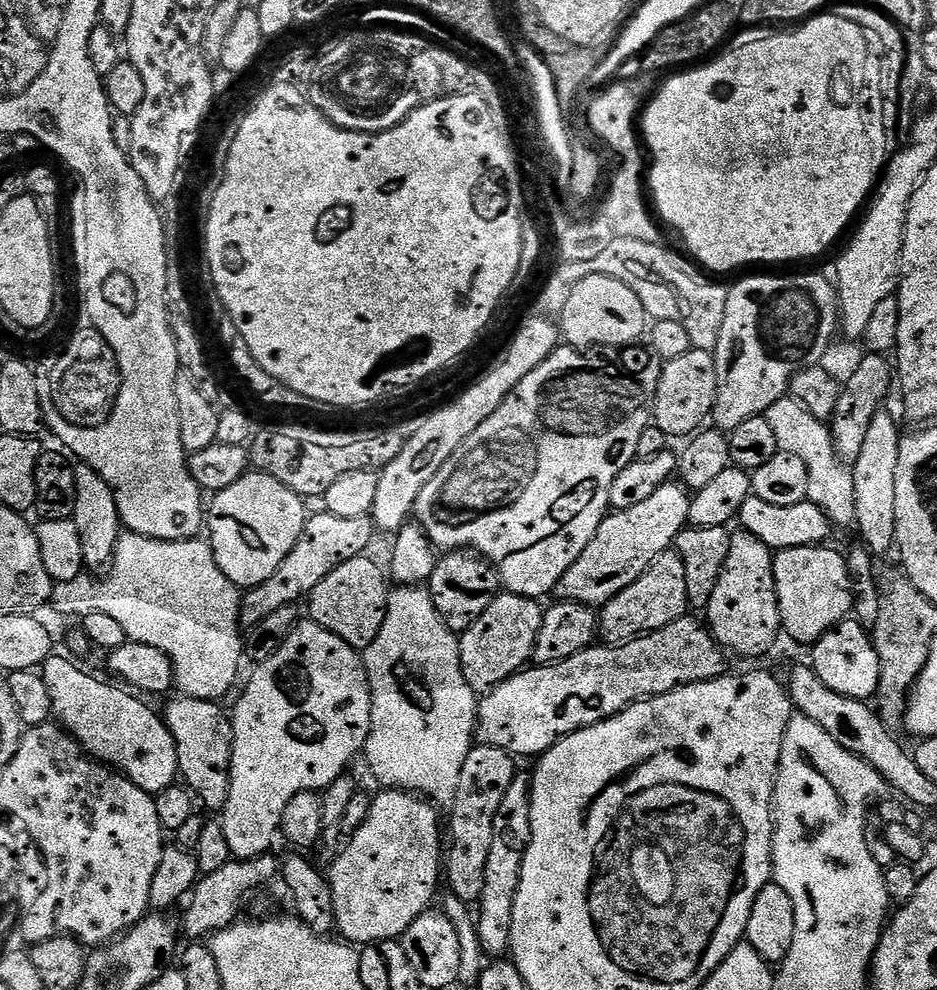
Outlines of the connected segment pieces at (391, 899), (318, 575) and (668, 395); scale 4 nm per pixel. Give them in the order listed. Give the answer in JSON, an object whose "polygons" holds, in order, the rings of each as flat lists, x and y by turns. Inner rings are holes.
{"polygons":[[[380,790,372,796,370,814,362,826,358,826,356,833,339,849,335,860,331,861,330,879,332,882,332,893,334,894,334,914,336,915,337,933,341,932,345,941,356,946,366,944,378,944,381,940,394,940,403,937,404,931,418,918,418,914,429,911,433,907,432,899,436,896,436,887,442,884,442,848,440,852,440,816,437,805,429,802,419,794,413,794,403,790]],[[320,510,317,516,309,515,304,522,304,529,290,554,282,558,282,566,274,570,274,574,256,588,249,588,243,593,240,601,240,627,250,630,258,626,269,614,282,610,282,606,296,604,301,598,312,595,314,586,338,570,342,562,350,562,350,558,358,558,369,551,372,539,378,536,378,529,372,522,371,515,362,518,338,518,338,514,330,514]],[[693,348,691,352,682,354,682,358,667,361,658,382,656,401,652,403,655,427,662,429,669,438,691,437,705,423,703,420,711,417,717,394,718,374,713,353]]]}

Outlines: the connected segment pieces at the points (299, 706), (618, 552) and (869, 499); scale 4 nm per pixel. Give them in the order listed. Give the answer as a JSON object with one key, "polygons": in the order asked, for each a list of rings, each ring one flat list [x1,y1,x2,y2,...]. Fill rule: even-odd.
{"polygons":[[[311,622,297,623,295,630,290,634,290,638,286,638,283,646,257,668,260,669,249,678,248,685,245,686,244,693,241,694,240,701,236,704,236,709,230,712,232,777,228,787,228,801,222,809,222,816,224,816,224,840,228,843,229,850,233,852,231,855,237,860,255,860,256,857,265,855,271,849,268,847,271,846,272,839,280,832,282,814,286,810,290,798,303,792,319,793,321,790,329,788,339,776,343,776,349,771,348,763,356,755,359,757,364,751,364,744,368,740,370,722,372,721,372,687,368,685,368,672,364,668,361,653,357,649,351,648,346,642,342,642,342,638,330,634,330,630,326,630,322,626]],[[679,482,663,484,646,502,639,506,630,506,630,510,621,512,612,510,605,516,598,534,590,538,590,546,562,574,554,589,557,601,569,600,575,604,603,606,608,604,626,586,638,582,650,565,655,564,663,552,675,545,676,539,689,527,688,515,692,496,689,489]],[[882,410,870,422,866,443,858,450,858,458,851,465,856,494,855,527,860,527,859,536,869,551,877,557,893,551,896,543,896,519,894,518,894,478,898,478,898,454,902,431,888,410]]]}

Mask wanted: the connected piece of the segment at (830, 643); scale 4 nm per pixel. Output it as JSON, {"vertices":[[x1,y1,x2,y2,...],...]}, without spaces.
{"vertices":[[855,618,843,620,811,645,810,652,812,652,810,667,816,671,818,678,822,678,822,682,826,682,826,686,830,686,830,690,834,690,834,694,868,702,879,693,878,650,872,643,869,629,865,628,859,620]]}

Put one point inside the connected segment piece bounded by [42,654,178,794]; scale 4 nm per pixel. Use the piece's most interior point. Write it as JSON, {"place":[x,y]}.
{"place":[112,726]}

